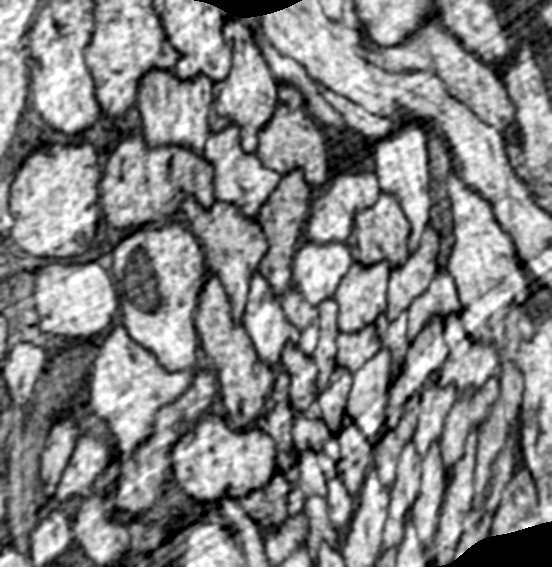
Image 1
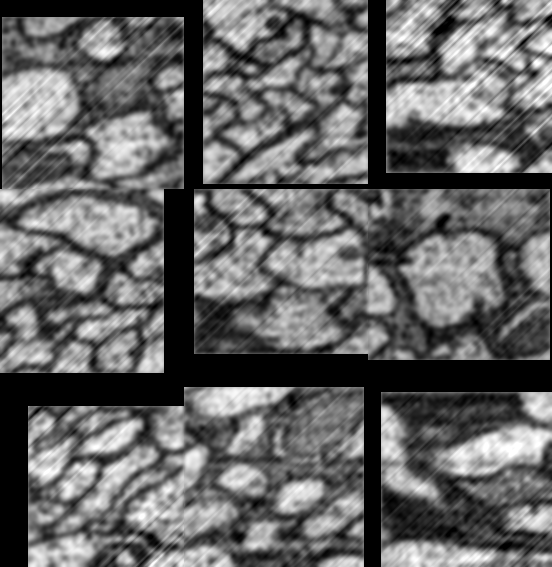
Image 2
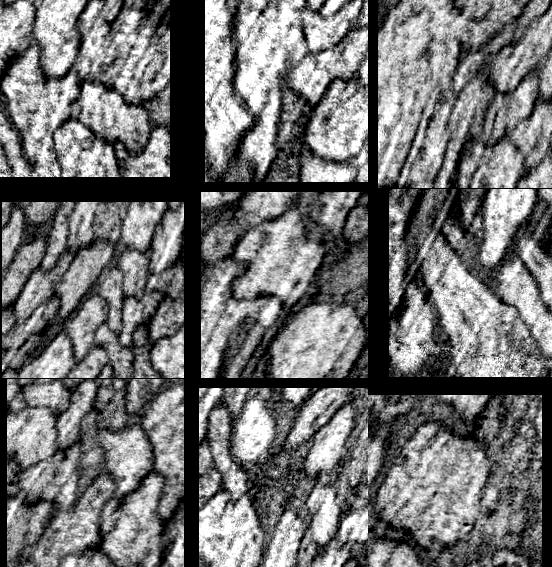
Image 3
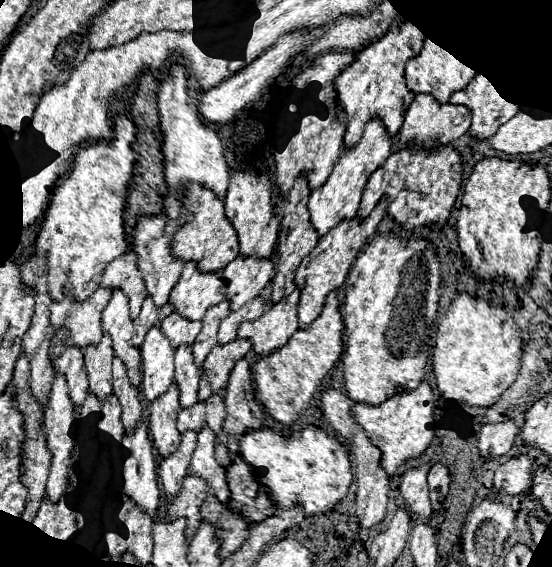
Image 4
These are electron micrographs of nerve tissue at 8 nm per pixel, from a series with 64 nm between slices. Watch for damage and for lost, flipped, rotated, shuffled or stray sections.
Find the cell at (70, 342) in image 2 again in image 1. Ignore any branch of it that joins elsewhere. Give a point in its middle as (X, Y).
(360, 299)

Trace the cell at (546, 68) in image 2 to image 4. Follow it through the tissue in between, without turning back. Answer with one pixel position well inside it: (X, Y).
(82, 321)

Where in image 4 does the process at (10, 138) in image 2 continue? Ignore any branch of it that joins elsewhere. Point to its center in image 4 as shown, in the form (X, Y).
(476, 360)

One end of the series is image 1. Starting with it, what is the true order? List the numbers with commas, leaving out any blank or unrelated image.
1, 4, 3, 2

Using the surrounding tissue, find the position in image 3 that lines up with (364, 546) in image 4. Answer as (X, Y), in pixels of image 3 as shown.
(308, 481)

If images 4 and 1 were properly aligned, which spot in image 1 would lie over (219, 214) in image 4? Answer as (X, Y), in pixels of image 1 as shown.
(382, 197)

